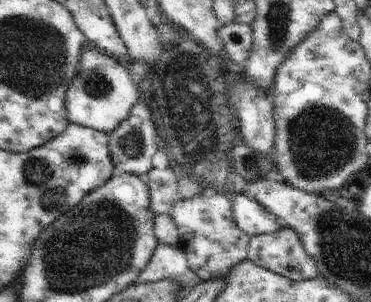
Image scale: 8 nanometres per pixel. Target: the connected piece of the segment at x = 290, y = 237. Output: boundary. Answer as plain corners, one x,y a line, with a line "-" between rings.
285,225
275,233
254,235
247,248
247,258
293,281
320,276
317,262
306,252
301,236

